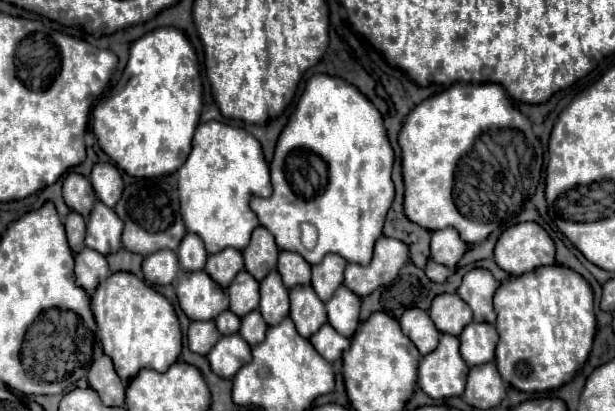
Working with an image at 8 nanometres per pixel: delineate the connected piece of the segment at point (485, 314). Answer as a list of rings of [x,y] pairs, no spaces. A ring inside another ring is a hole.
[[[471,269],[463,277],[463,283],[457,289],[457,295],[473,309],[473,321],[495,323],[495,311],[493,311],[491,299],[497,287],[499,283],[487,269]]]

